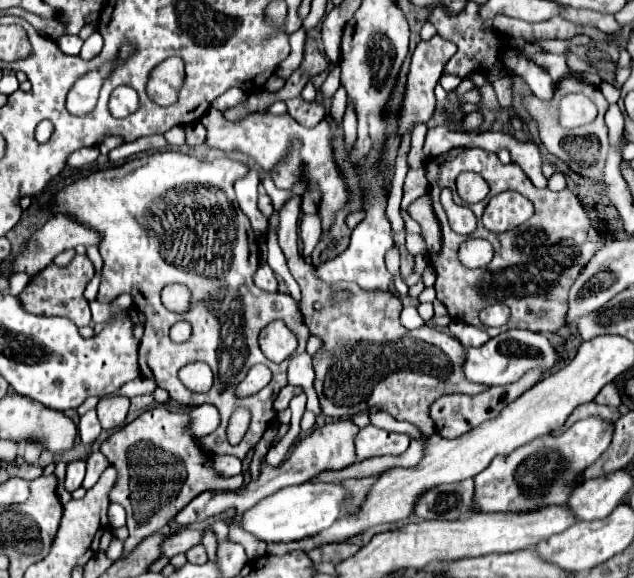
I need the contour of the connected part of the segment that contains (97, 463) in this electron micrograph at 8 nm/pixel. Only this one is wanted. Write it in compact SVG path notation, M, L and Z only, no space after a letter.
M91 452L89 458L87 458L87 474L85 474L85 480L83 480L83 488L91 488L99 480L99 474L107 466L109 466L109 462L101 452Z

